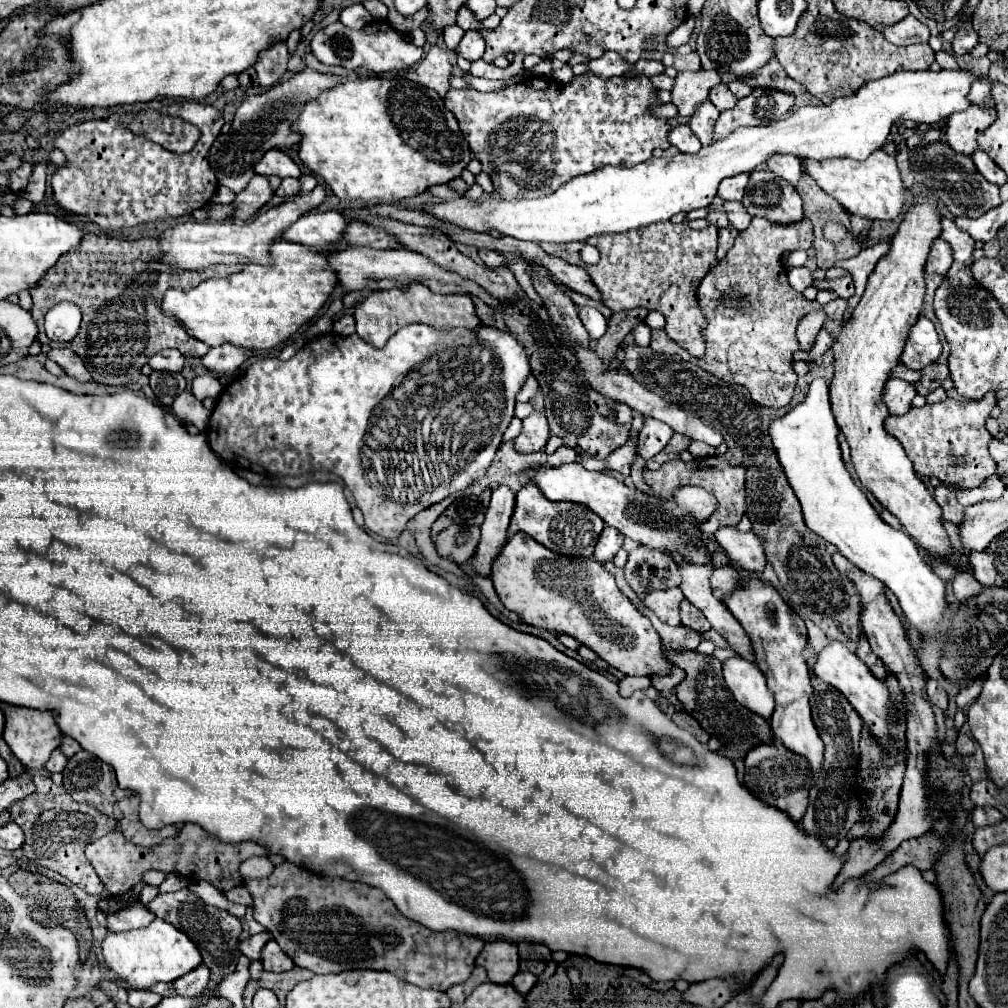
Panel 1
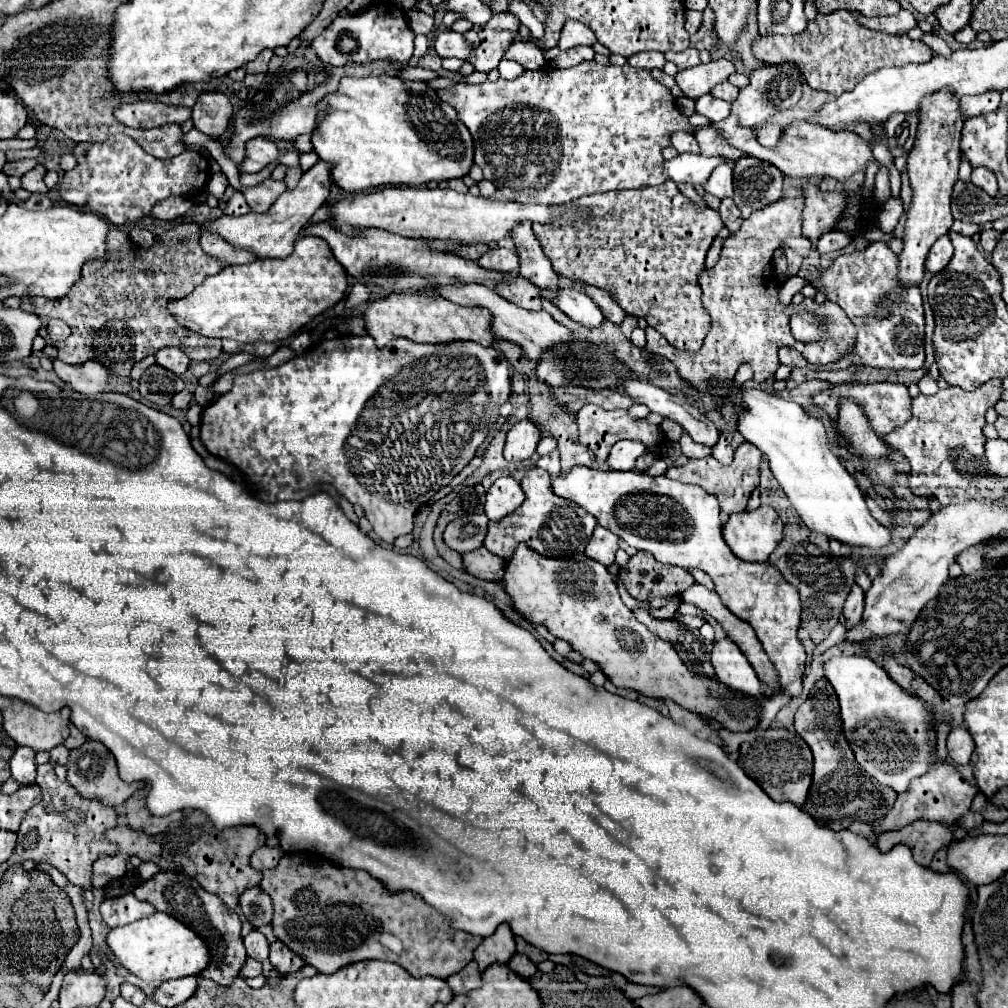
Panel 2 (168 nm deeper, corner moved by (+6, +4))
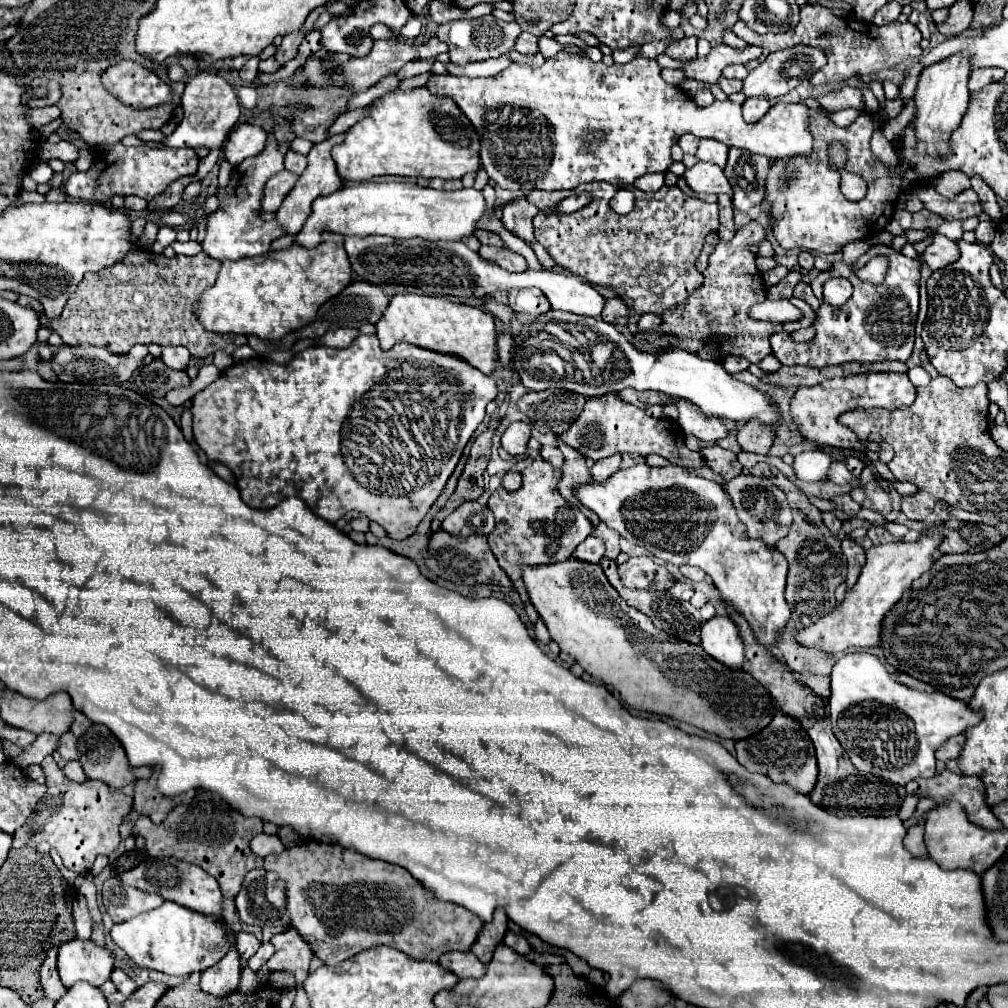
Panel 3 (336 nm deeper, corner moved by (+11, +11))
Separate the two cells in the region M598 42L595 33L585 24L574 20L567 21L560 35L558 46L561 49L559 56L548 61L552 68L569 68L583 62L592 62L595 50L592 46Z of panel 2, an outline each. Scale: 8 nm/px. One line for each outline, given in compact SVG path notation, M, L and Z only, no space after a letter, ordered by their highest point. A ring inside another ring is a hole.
M571 20L567 21L566 26L563 27L558 46L561 51L566 51L579 45L592 47L596 42L598 40L591 29L581 22Z
M586 45L574 46L569 50L561 51L559 56L548 61L547 64L551 65L552 68L569 68L583 62L592 62L595 58L595 53L592 47Z

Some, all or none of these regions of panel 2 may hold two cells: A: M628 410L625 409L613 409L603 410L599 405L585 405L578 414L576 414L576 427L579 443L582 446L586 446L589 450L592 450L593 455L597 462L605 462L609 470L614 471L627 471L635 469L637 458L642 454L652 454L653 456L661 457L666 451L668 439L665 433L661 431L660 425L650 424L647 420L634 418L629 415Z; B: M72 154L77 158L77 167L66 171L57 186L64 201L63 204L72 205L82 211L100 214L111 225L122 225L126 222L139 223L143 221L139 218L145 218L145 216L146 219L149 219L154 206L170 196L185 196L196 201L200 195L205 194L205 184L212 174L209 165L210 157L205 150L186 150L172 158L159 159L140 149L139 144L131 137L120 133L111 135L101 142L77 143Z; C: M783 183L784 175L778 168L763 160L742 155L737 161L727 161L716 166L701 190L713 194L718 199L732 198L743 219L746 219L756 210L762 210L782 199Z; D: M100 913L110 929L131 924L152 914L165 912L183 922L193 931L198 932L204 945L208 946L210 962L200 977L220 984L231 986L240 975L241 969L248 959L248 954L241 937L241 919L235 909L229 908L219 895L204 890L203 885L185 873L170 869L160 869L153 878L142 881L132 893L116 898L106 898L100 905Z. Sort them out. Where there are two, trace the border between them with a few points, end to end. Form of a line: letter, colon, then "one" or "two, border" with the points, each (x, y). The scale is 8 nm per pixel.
A: two, border (645, 452), (644, 445), (639, 440), (620, 439), (610, 448), (606, 460)
B: one
C: two, border (733, 162), (732, 180), (732, 197)
D: two, border (131, 893), (139, 899), (150, 903), (156, 910)

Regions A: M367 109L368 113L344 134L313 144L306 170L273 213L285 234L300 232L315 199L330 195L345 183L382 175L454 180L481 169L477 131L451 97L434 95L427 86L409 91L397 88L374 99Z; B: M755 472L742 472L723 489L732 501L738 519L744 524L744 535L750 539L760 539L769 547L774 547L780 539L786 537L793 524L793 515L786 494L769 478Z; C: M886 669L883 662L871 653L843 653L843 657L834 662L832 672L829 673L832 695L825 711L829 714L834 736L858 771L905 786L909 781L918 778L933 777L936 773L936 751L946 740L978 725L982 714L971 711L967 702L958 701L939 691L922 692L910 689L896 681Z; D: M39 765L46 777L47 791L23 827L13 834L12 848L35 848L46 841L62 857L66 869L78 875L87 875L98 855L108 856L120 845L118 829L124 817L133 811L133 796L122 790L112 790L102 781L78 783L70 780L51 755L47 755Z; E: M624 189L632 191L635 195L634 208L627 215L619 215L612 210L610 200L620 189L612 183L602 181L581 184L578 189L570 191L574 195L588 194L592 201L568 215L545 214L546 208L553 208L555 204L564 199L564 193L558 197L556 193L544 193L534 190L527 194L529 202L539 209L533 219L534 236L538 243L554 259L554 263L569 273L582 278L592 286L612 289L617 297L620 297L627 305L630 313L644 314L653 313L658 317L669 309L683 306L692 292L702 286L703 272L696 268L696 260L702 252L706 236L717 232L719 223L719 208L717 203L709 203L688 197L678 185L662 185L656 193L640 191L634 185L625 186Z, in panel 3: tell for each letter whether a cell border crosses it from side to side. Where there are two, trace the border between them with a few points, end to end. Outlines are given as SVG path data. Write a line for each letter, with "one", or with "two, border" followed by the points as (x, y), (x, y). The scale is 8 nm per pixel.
A: two, border (343, 134), (342, 139), (330, 150), (330, 153), (335, 163), (337, 174), (344, 183)
B: one
C: one
D: one
E: one

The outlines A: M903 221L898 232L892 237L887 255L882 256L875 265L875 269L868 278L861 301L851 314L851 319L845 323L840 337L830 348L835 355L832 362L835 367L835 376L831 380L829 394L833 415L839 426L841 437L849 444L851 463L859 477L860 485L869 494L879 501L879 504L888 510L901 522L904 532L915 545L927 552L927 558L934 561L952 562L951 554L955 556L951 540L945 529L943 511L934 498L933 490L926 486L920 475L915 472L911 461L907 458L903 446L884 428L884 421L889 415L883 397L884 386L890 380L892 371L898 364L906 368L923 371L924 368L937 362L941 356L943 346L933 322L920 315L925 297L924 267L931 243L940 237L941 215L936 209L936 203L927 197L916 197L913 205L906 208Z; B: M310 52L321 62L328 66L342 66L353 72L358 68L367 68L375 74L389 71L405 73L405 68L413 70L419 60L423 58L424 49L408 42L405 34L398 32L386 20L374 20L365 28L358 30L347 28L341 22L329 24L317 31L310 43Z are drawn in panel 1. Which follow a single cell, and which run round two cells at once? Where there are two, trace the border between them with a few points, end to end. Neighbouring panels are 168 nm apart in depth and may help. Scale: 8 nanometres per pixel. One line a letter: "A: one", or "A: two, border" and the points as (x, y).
A: two, border (920, 315), (908, 333), (903, 352), (900, 355), (900, 362)
B: one

